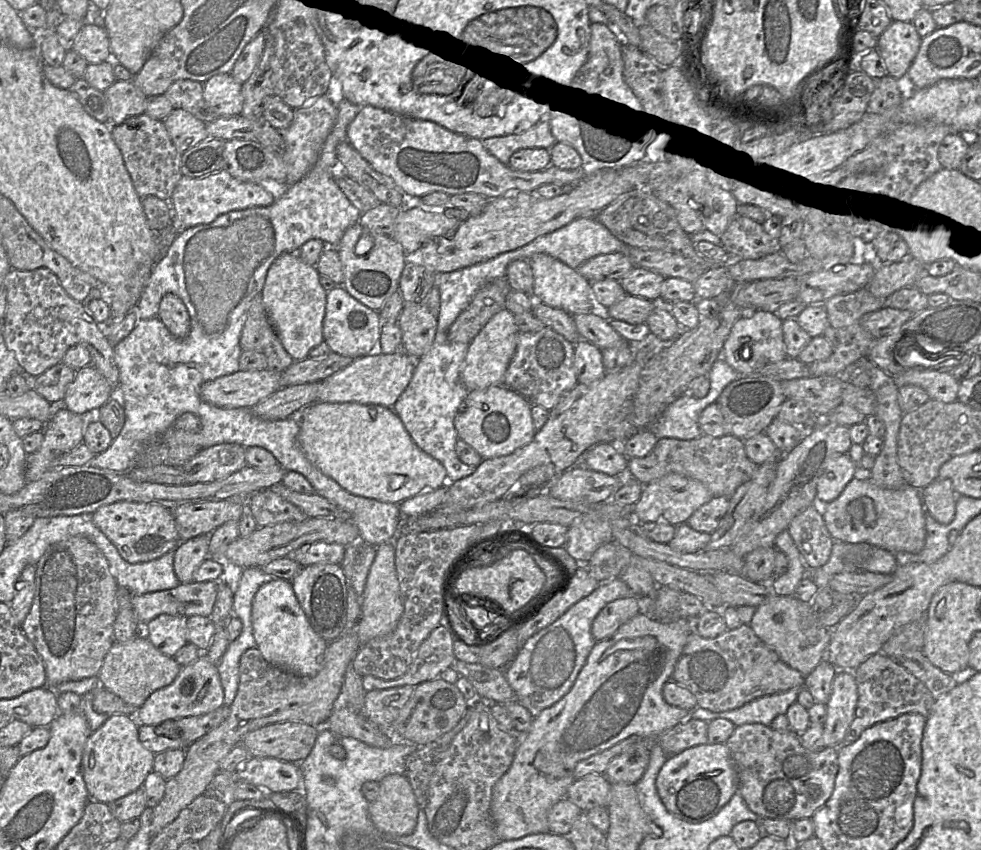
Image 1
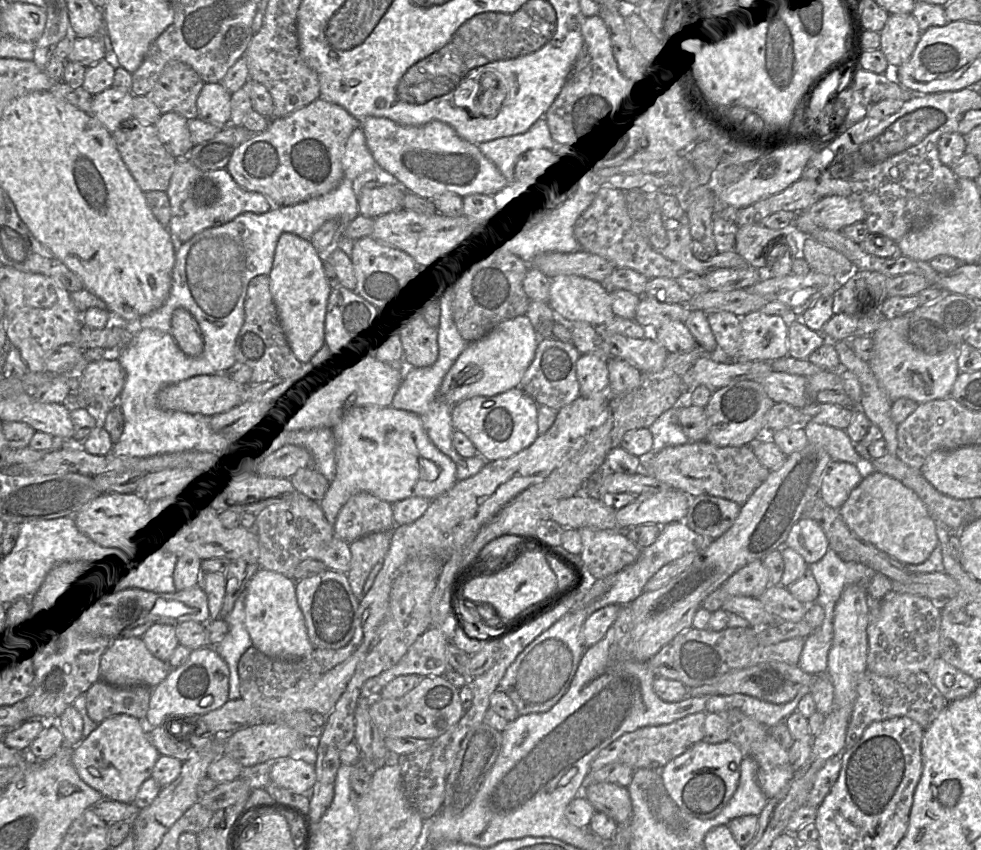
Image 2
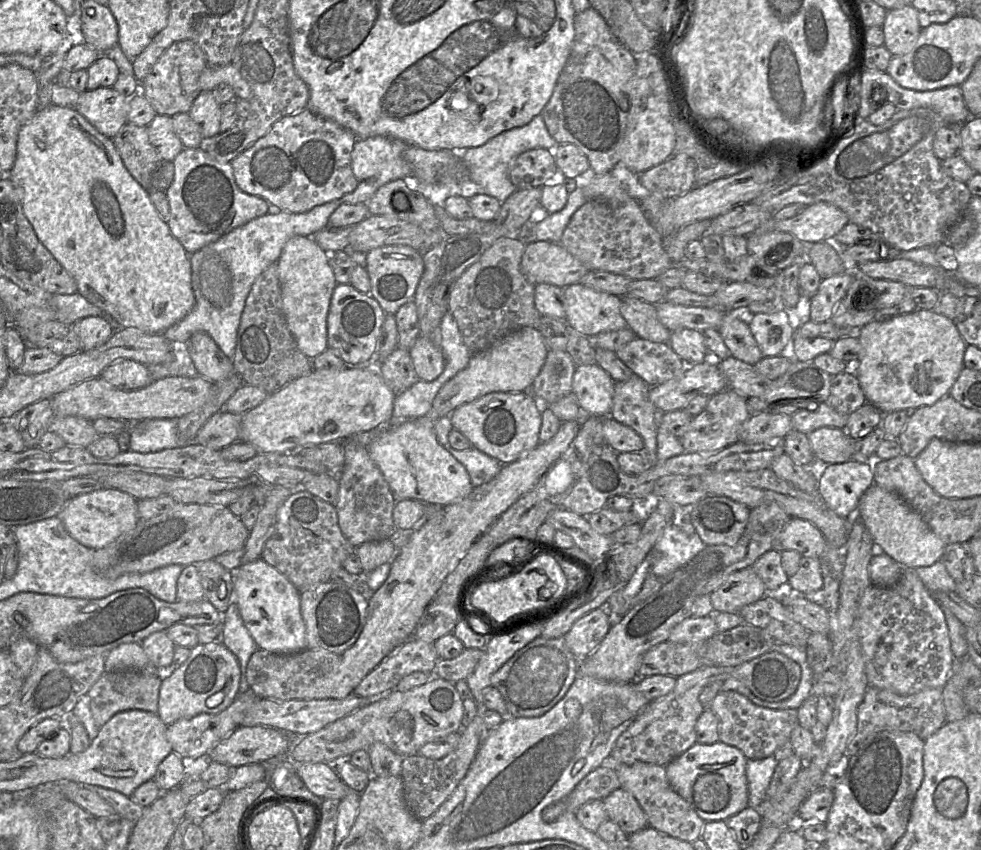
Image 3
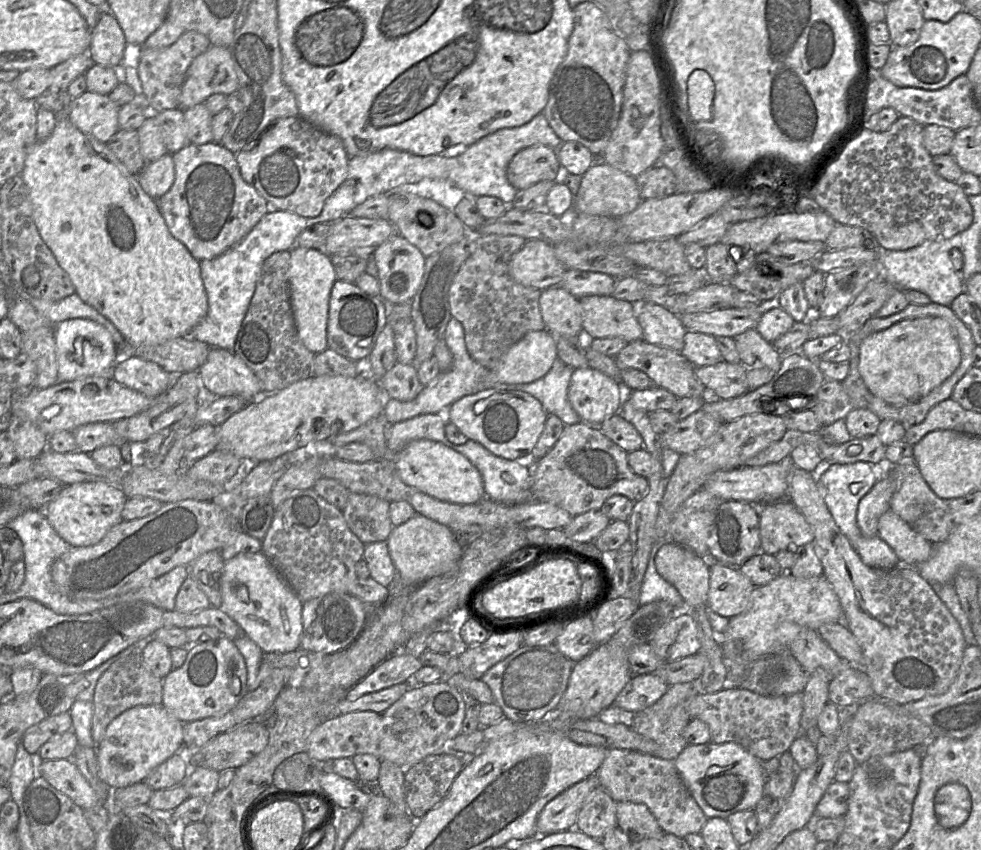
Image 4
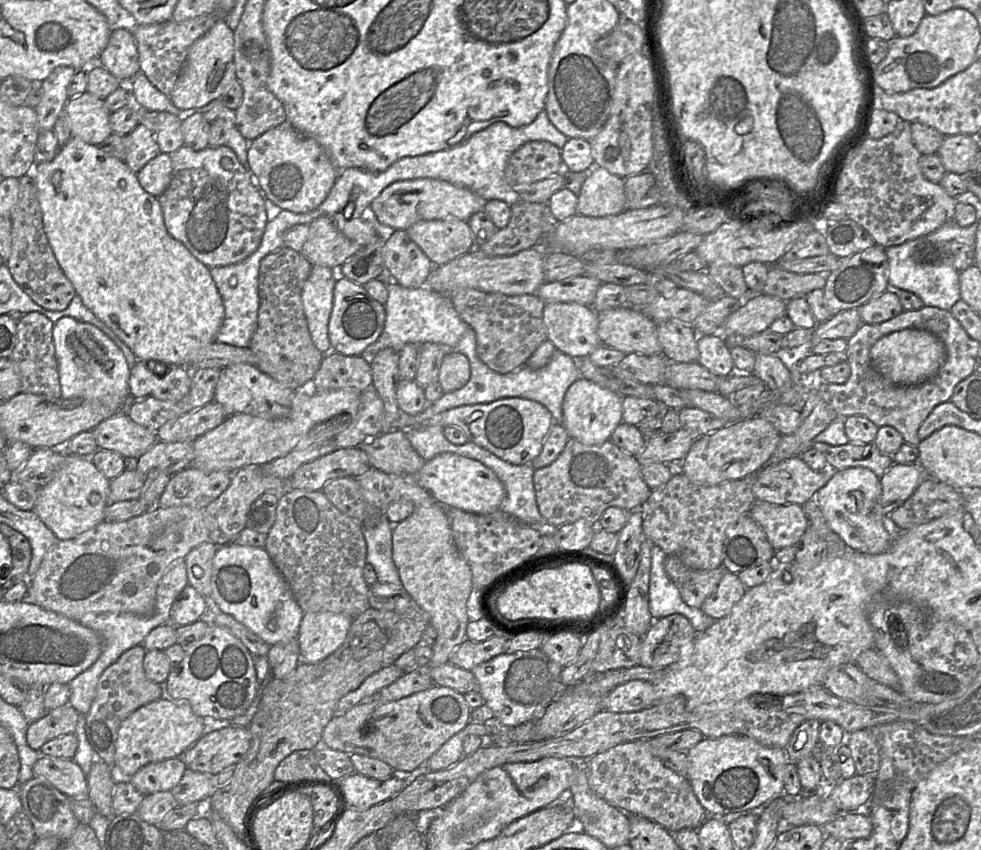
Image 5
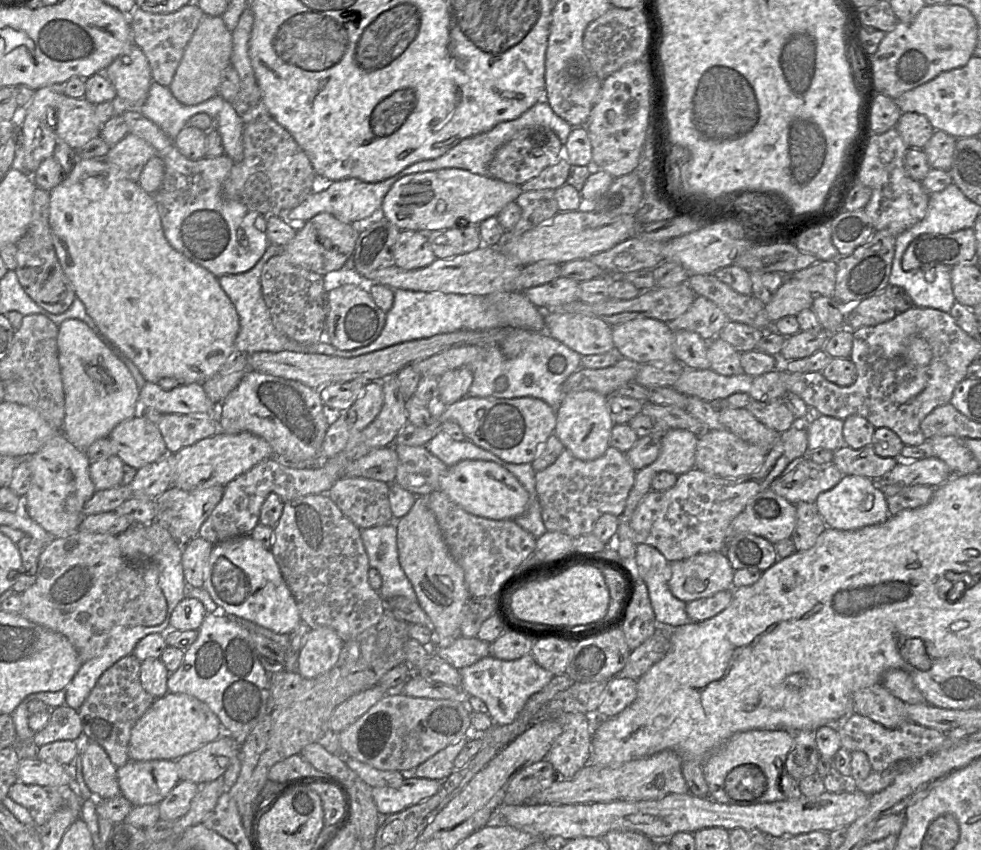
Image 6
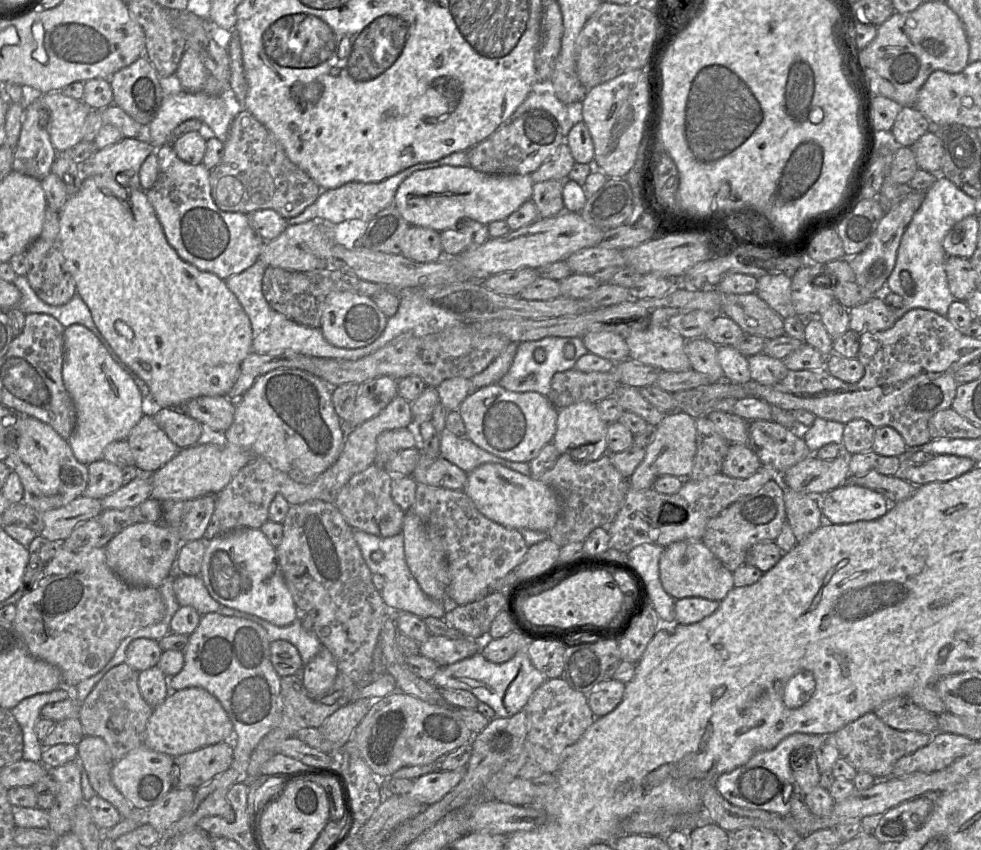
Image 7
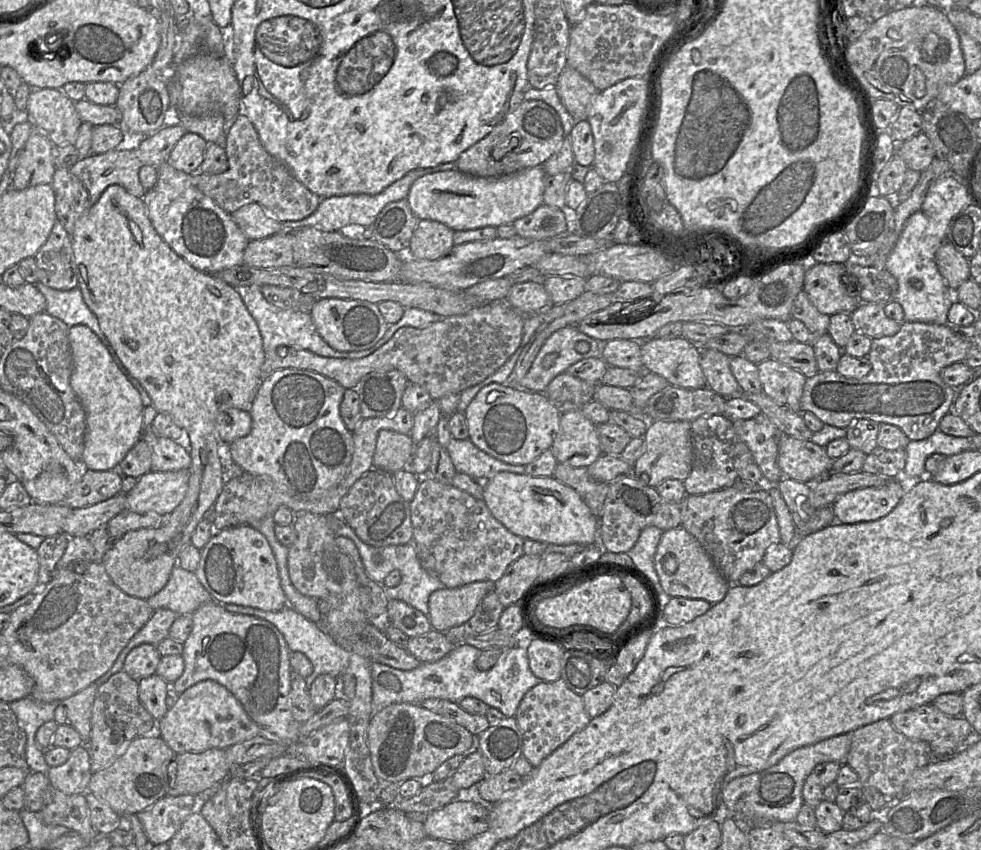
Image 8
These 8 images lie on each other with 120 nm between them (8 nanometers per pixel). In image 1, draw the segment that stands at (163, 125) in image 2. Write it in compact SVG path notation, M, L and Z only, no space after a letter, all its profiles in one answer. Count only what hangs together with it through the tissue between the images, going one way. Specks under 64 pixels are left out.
M174 108L163 122L180 154L209 138L206 123L186 110Z

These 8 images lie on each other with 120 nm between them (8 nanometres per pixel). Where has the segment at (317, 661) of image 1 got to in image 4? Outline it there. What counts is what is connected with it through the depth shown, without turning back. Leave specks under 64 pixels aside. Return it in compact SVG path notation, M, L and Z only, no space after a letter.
M264 553L239 554L225 561L221 576L223 609L263 652L291 652L300 647L303 602Z

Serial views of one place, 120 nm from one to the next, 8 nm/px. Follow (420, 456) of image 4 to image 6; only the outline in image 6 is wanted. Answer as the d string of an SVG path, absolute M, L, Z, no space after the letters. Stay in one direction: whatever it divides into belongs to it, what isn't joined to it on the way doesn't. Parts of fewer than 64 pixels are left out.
M463 460L448 467L439 490L467 513L490 520L514 519L526 511L529 502L528 492L512 473L483 460Z

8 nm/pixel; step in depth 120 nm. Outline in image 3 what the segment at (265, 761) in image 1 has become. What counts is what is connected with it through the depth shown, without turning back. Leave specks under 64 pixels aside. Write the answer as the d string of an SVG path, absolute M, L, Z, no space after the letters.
M296 763L296 771L306 787L321 799L339 799L352 790L341 779L333 764Z

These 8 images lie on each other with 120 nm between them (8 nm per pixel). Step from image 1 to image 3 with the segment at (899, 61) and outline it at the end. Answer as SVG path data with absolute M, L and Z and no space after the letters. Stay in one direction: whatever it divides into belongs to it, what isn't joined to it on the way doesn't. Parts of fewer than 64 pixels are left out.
M911 4L887 10L882 29L884 46L892 56L904 55L914 47L922 30L918 11Z

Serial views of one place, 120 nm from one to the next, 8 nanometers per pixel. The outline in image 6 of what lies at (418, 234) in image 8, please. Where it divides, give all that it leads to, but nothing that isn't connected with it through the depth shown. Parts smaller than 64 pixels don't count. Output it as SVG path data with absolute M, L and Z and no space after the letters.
M401 230L395 243L393 263L404 270L426 267L436 260L424 232Z

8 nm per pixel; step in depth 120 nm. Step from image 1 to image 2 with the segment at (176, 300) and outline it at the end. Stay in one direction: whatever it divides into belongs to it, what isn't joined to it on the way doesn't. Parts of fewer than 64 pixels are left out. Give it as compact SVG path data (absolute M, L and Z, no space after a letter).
M186 309L174 310L171 317L171 335L185 354L197 357L203 352L203 334L198 322Z

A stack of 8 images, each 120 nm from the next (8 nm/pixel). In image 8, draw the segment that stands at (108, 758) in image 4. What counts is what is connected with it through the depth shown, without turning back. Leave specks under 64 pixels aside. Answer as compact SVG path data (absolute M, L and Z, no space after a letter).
M214 680L200 681L179 694L157 724L160 737L176 754L226 749L262 734L261 726L248 716L235 696Z

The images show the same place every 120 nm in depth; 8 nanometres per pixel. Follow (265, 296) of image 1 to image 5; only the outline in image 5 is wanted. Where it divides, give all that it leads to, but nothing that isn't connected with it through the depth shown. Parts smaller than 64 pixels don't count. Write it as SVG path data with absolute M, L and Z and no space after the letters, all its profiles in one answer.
M312 265L311 273L301 292L301 301L311 339L323 354L331 351L328 323L332 311L335 282L332 268Z

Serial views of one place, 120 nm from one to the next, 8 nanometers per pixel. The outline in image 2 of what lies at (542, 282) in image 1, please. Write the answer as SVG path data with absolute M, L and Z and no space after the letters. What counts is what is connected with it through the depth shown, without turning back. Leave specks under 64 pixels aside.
M576 275L551 279L548 304L564 322L584 321L597 328L615 317L608 290L599 282Z

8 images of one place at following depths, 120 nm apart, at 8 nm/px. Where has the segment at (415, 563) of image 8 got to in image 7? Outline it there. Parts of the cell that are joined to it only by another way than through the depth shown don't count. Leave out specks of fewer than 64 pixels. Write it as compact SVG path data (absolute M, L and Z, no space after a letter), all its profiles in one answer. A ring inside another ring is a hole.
M354 530L353 536L359 545L362 557L371 574L382 575L385 579L384 587L380 593L388 609L395 612L413 613L421 619L430 616L436 618L443 618L445 616L448 612L449 599L435 601L422 591L406 563L404 555L404 538L402 533L392 537L379 537L361 530ZM375 551L381 551L384 554L383 559L380 562L374 562L371 559L371 554Z

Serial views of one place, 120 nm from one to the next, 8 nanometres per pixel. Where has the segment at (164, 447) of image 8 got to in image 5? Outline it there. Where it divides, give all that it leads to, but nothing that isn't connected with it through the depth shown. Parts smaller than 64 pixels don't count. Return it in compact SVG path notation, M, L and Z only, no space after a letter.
M126 411L103 420L92 429L99 449L139 459L158 440L157 434L129 418Z

